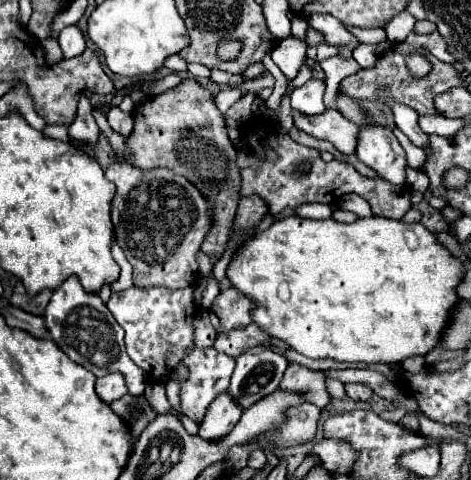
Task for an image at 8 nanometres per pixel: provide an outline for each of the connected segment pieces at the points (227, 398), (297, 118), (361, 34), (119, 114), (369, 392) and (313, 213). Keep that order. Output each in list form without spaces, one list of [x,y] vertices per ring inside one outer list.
[[[227,391],[217,395],[199,425],[199,435],[203,439],[225,437],[235,427],[235,421],[239,421],[241,413],[243,407]]]
[[[293,109],[293,121],[297,129],[305,131],[307,135],[315,139],[325,139],[333,143],[335,149],[339,149],[341,153],[345,155],[355,153],[355,141],[357,141],[359,127],[351,123],[349,119],[345,119],[339,111],[327,109],[325,113],[319,113],[319,115],[305,115]]]
[[[345,25],[361,43],[364,44],[376,44],[382,41],[387,40],[387,35],[384,28],[371,28],[371,29],[362,29],[358,27],[351,27]]]
[[[111,107],[109,113],[107,113],[107,121],[109,125],[119,131],[121,135],[129,137],[131,135],[131,129],[133,129],[133,117],[129,113],[123,113],[119,107]]]
[[[347,383],[345,391],[353,401],[369,401],[373,397],[373,389],[363,383]]]
[[[307,203],[297,209],[297,215],[313,217],[313,219],[327,219],[327,217],[331,217],[331,211],[333,211],[333,207],[325,205],[325,203]]]

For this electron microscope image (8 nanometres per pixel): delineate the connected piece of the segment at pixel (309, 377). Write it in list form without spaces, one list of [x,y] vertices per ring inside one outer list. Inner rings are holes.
[[[291,363],[279,385],[281,389],[291,389],[295,393],[307,393],[307,401],[319,405],[321,409],[329,403],[329,391],[325,387],[325,373],[321,369],[307,369],[299,363]]]

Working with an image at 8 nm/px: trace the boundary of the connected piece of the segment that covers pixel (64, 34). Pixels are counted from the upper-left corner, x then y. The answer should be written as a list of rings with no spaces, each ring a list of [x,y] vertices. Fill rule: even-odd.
[[[71,25],[71,27],[65,27],[59,35],[59,45],[61,45],[61,51],[63,51],[63,59],[71,59],[71,57],[77,57],[83,53],[85,49],[85,39],[83,39],[83,33],[79,31],[79,27]]]

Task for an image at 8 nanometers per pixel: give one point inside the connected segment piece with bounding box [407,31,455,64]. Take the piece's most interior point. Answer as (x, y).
(433, 42)

